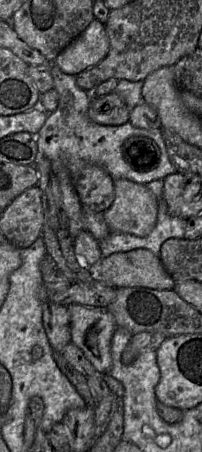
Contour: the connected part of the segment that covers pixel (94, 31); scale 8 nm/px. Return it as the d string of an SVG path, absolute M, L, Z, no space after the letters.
M95 18L82 34L59 53L54 64L62 72L77 76L98 65L107 56L109 49L106 27Z

